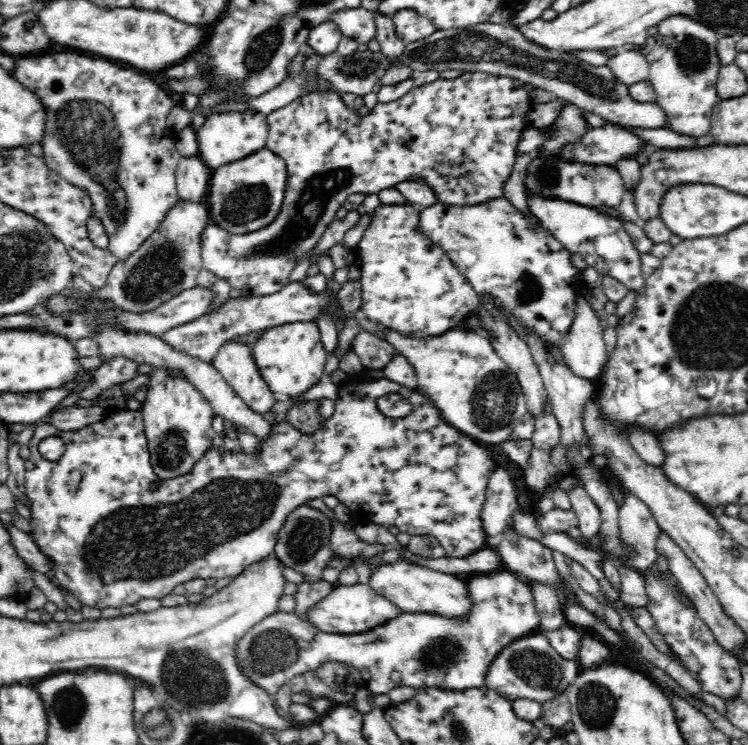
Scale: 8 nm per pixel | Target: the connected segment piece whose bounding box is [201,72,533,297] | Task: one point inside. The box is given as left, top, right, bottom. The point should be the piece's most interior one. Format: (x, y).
(459, 136)

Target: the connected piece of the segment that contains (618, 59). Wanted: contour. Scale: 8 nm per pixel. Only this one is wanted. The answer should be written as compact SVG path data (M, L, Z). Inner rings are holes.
M627 47L607 60L610 72L622 83L631 84L646 80L650 70L650 62L646 61L641 49Z

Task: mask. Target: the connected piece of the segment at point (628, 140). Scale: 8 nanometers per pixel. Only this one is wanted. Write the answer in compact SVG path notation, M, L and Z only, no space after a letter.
M606 122L605 125L601 127L590 128L589 131L586 132L586 136L582 136L580 142L566 144L558 153L560 153L560 157L566 159L566 161L613 166L620 158L626 158L626 156L636 157L636 154L640 152L642 146L646 146L646 143L644 143L638 135L632 133L630 129L626 127L622 129L620 125L613 125L612 123Z

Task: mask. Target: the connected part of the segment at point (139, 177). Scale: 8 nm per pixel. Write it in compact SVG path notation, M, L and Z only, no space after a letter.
M70 52L55 54L45 53L36 56L22 56L22 58L18 56L16 68L14 68L12 76L14 76L22 86L26 86L28 90L34 92L34 94L40 98L40 102L42 102L42 106L45 108L45 135L41 140L41 157L44 159L46 166L50 170L57 172L64 180L70 182L70 184L76 185L80 187L80 189L86 189L93 204L93 214L100 219L106 231L109 240L107 249L113 252L113 255L117 256L119 260L126 260L132 252L136 252L136 250L142 246L142 242L144 242L146 238L150 238L150 235L158 230L158 226L160 226L162 220L166 218L166 214L168 214L170 208L179 200L175 170L177 169L181 156L175 145L175 134L166 126L168 113L178 103L168 95L167 91L160 88L158 84L144 77L142 72L134 70L129 66L118 66L116 62L106 60L105 58L90 58L90 56L81 56L76 53L70 54Z

